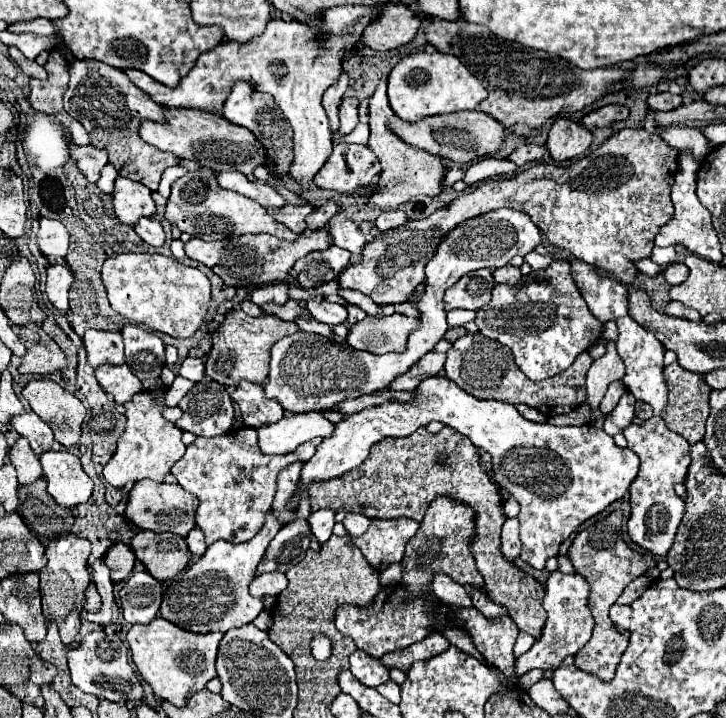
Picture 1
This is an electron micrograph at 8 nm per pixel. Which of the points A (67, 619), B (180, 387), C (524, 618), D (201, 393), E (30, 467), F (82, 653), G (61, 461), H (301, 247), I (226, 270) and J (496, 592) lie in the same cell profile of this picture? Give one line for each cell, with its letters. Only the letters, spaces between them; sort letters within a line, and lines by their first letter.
A
B
C J
D
E
F
G
H I

